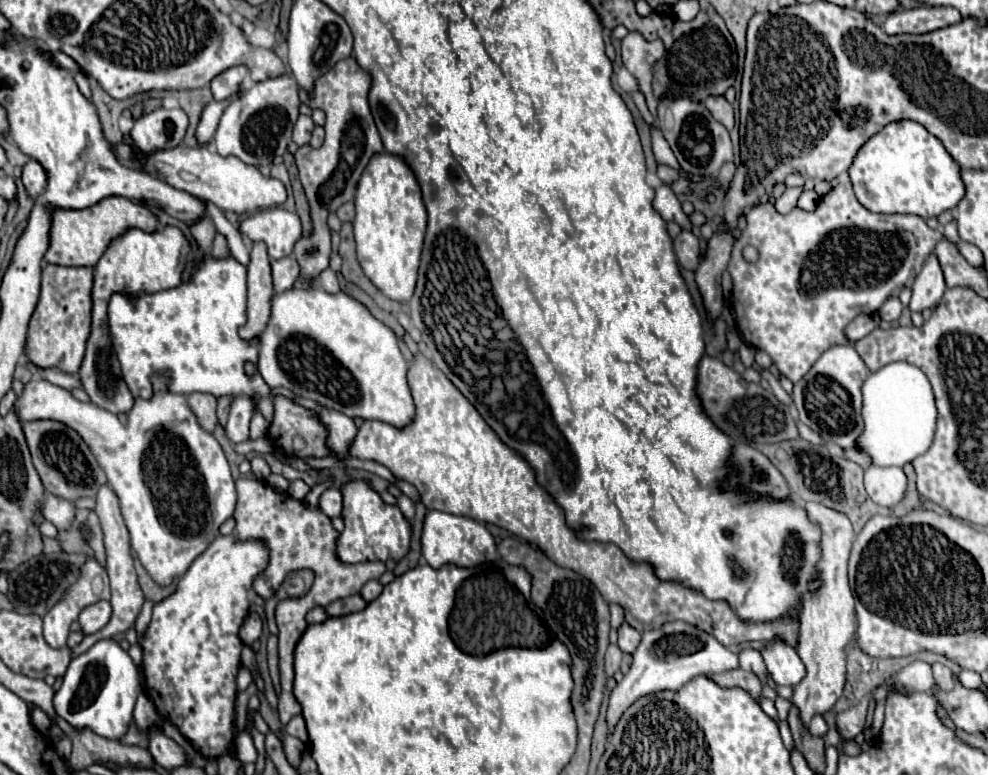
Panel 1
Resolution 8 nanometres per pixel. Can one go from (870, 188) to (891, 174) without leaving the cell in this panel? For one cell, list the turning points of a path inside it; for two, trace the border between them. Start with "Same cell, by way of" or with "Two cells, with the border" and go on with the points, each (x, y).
Same cell, by way of (880, 179)

